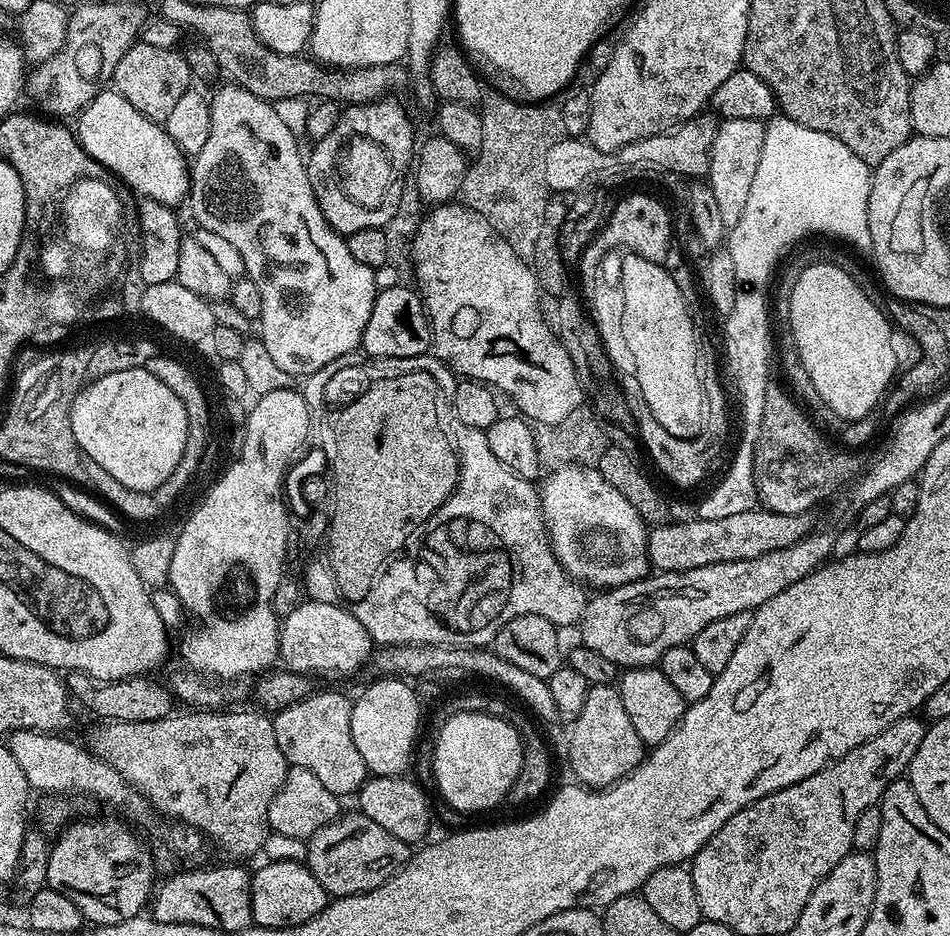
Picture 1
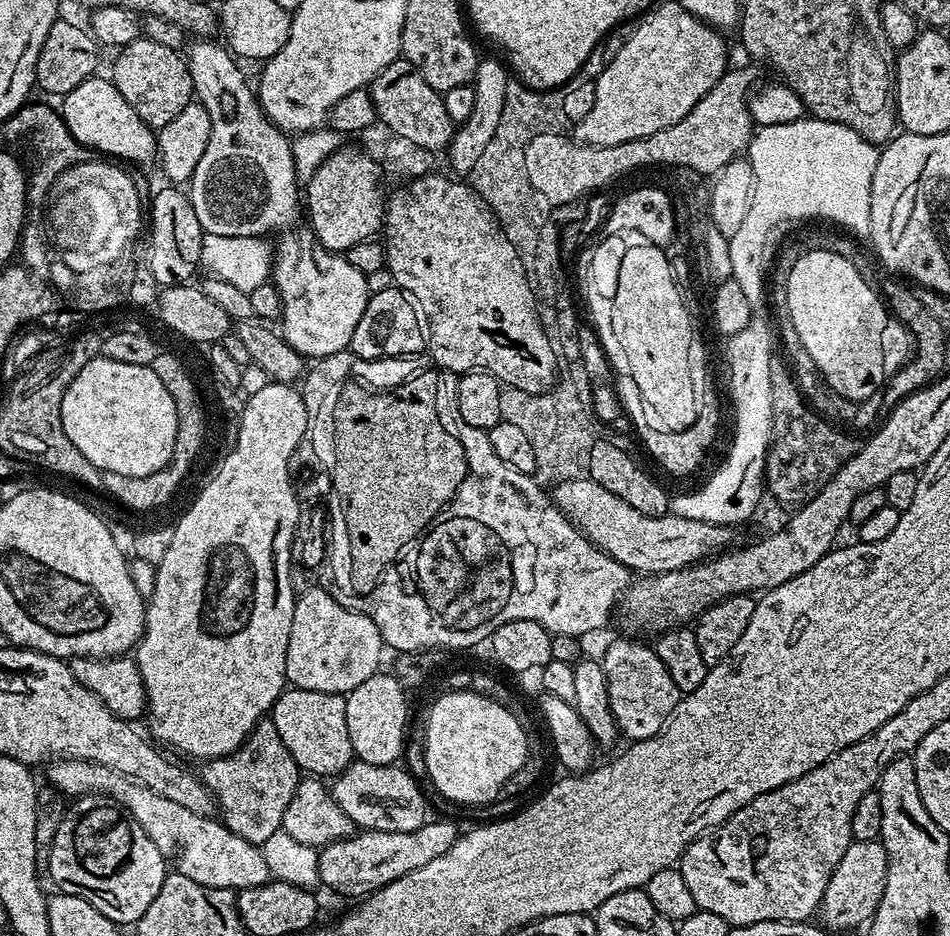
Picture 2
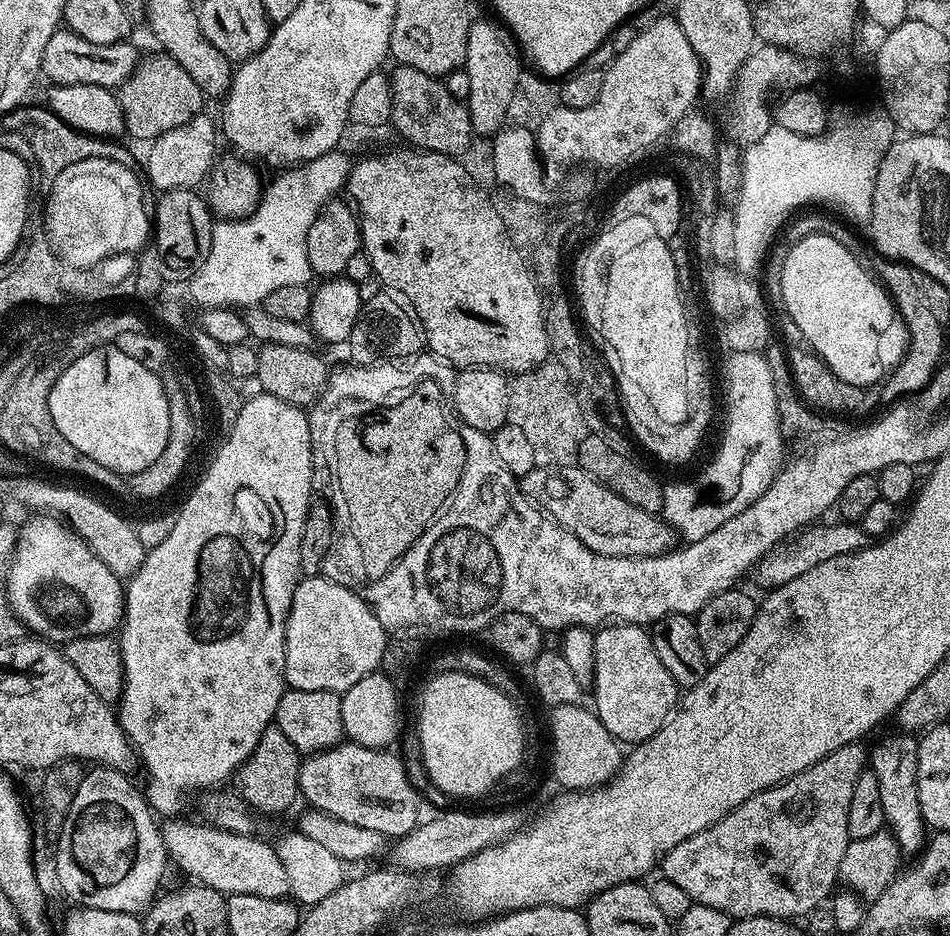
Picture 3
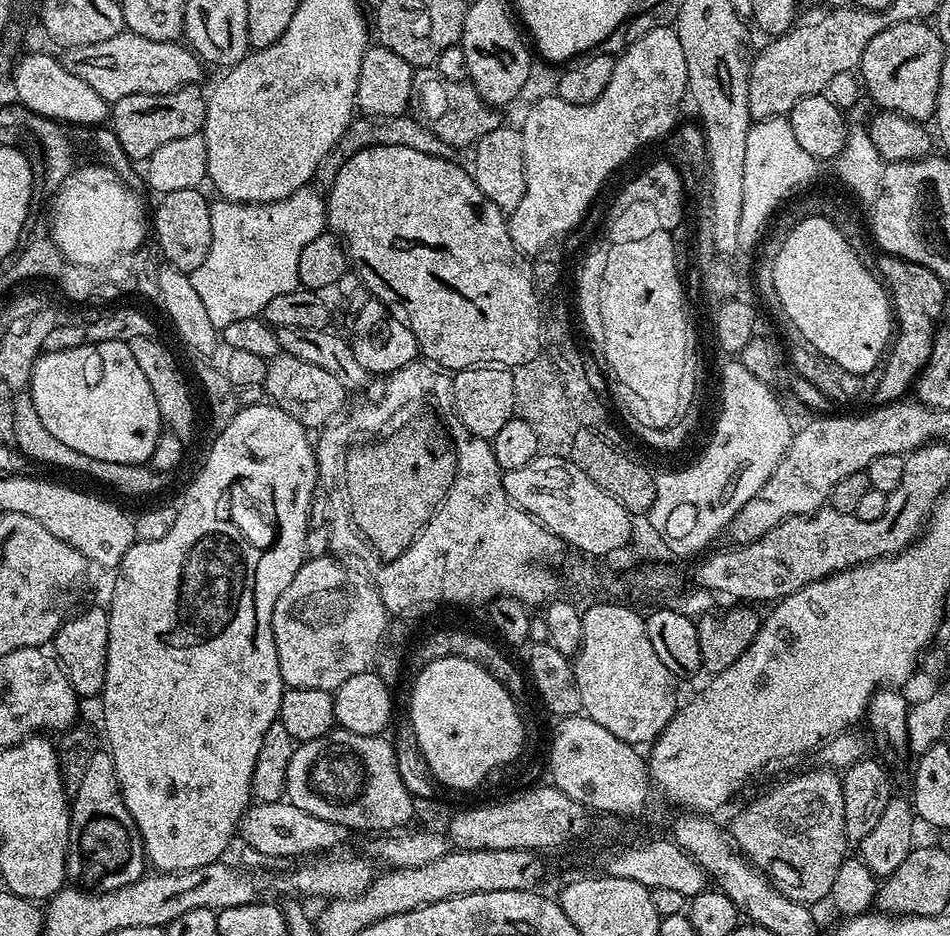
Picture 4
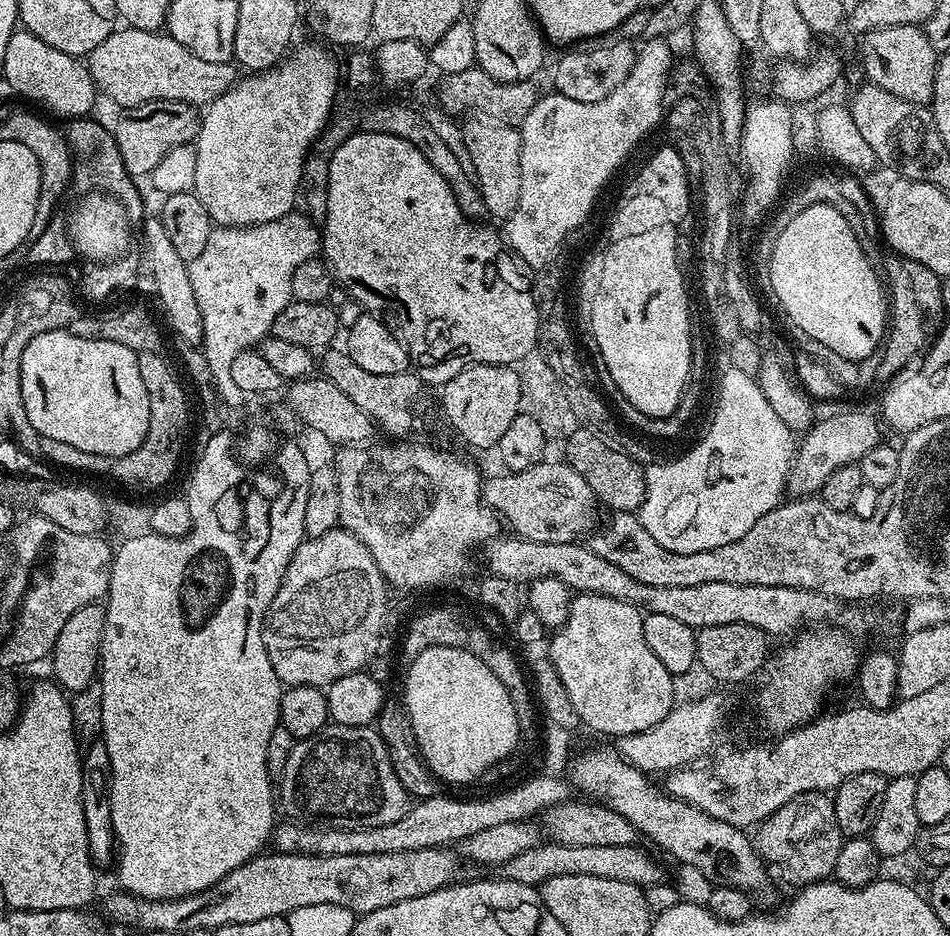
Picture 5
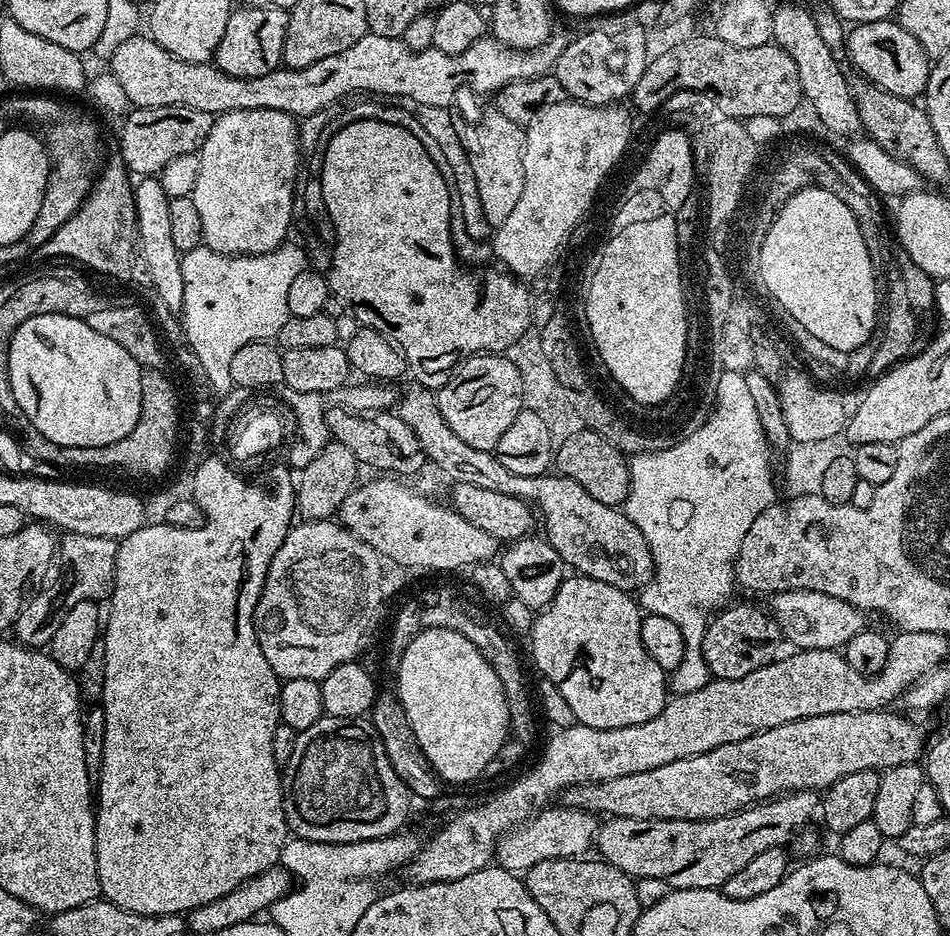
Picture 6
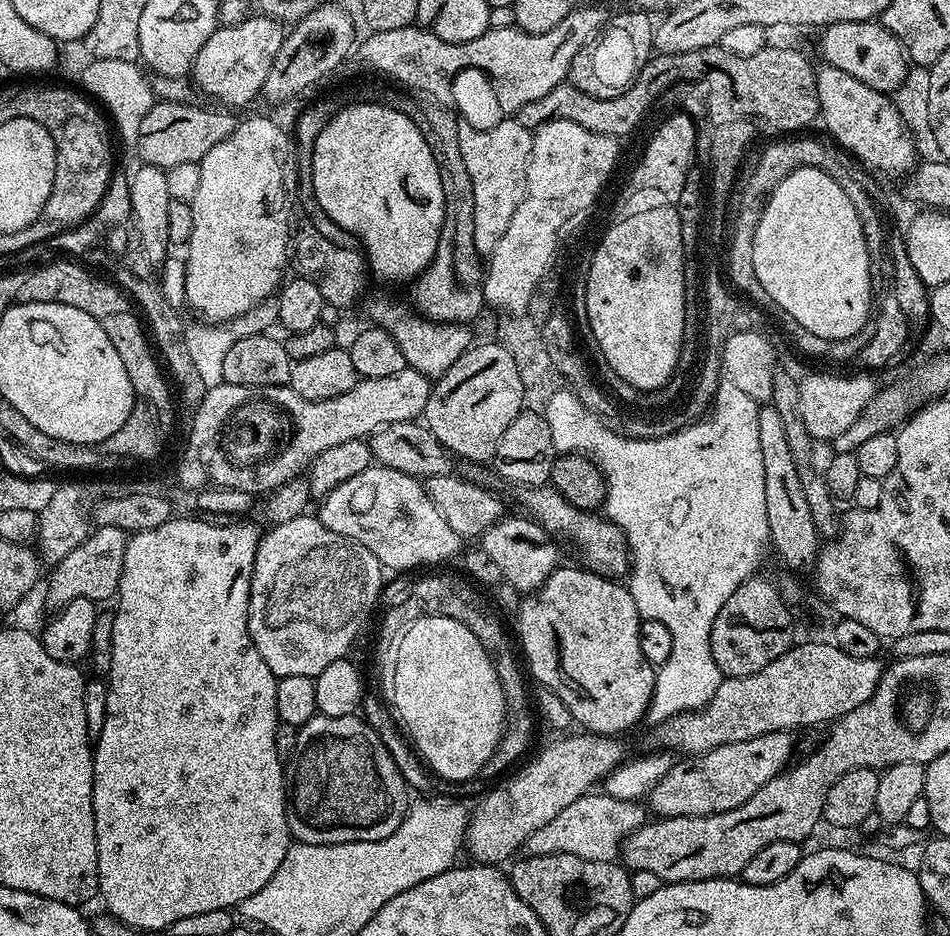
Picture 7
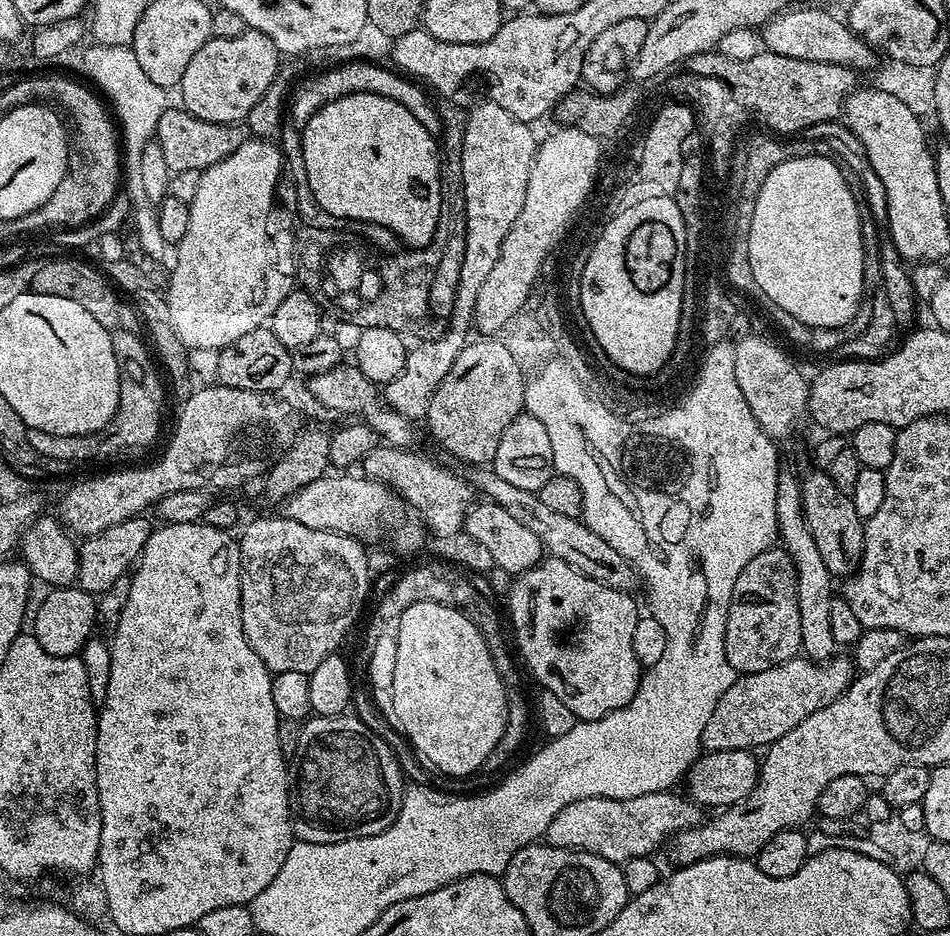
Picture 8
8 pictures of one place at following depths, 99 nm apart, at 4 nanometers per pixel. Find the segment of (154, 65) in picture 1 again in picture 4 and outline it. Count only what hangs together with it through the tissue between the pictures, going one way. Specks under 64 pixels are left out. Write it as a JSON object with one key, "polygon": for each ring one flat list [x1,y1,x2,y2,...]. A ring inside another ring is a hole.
{"polygon":[[196,86,179,88,170,94,130,94,110,104,110,127,122,148,133,162,147,161,158,146,174,142,174,138,186,138,204,127,208,102,205,93]]}

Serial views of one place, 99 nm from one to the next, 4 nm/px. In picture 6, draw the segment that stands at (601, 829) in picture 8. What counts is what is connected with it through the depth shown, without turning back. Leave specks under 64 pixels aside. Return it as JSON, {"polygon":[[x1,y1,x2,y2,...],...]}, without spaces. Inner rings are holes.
{"polygon":[[548,806,543,810,536,813,536,815,525,820,517,828,513,828,508,833,504,833,497,840,496,843,496,855,495,861,501,868,506,869,508,872,514,872,517,874,524,874,538,862,544,862,548,860,563,860,563,859,575,859,585,855,588,848,591,849,593,842,595,841,596,829,598,827,598,820,593,813,583,812,581,808,565,808,563,806]]}

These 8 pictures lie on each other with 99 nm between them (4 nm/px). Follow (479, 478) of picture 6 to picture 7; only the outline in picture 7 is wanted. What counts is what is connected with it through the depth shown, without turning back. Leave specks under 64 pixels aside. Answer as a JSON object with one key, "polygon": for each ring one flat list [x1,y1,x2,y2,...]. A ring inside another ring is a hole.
{"polygon":[[533,484,520,486,515,489,516,500,521,504,523,511,536,523,541,524,550,534,560,532,561,541,569,540,576,547,576,552,581,556,583,567,589,572,597,572,600,576,609,578,624,578,630,572,630,553,624,532,607,515,597,514,595,511,587,512,574,506,557,488,548,484]]}

